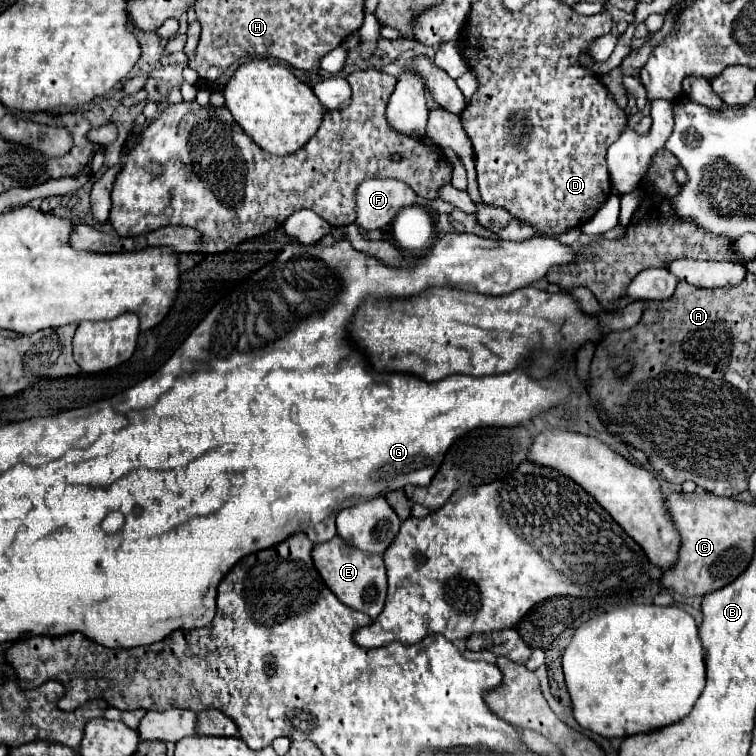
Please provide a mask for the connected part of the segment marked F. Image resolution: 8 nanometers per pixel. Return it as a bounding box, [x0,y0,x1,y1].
[356,179,416,229]

